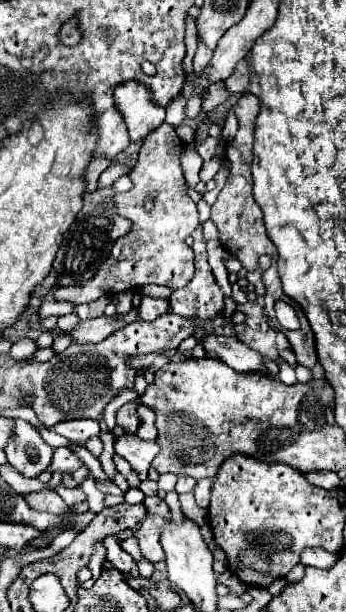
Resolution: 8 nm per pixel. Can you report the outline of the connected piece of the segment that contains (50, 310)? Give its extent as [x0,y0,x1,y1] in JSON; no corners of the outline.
[40,294,72,318]

